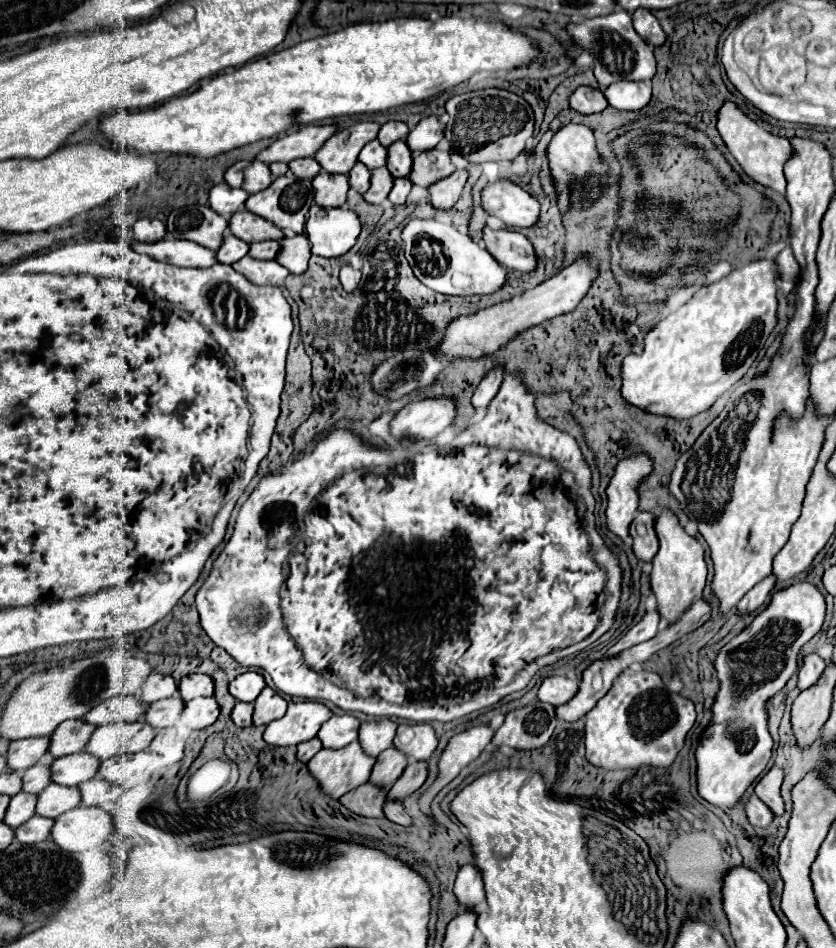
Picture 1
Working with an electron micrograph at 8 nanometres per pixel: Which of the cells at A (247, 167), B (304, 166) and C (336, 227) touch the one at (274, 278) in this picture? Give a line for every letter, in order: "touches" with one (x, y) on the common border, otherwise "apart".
A: apart
B: apart
C: apart

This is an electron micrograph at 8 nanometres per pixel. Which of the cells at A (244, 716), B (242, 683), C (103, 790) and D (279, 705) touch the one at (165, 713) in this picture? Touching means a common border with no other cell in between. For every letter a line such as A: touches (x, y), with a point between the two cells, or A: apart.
A: apart
B: apart
C: apart
D: apart

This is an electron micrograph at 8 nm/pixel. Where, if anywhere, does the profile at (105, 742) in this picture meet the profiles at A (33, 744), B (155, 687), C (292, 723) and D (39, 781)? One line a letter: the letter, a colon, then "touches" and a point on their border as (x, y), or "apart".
A: apart
B: apart
C: apart
D: apart

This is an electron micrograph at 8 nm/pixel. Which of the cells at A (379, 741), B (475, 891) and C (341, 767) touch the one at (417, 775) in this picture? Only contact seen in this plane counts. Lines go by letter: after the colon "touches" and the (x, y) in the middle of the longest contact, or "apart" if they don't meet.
A: apart
B: apart
C: apart

